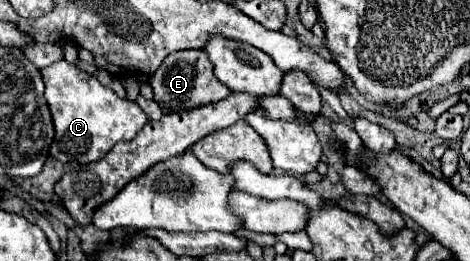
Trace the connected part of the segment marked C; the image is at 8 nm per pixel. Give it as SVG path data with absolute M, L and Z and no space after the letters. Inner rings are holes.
M57 61L45 69L45 99L55 121L55 141L49 155L61 163L93 163L109 153L119 141L131 141L149 121L141 107L129 99L117 97L111 89L103 87L95 77L79 71L75 65Z

